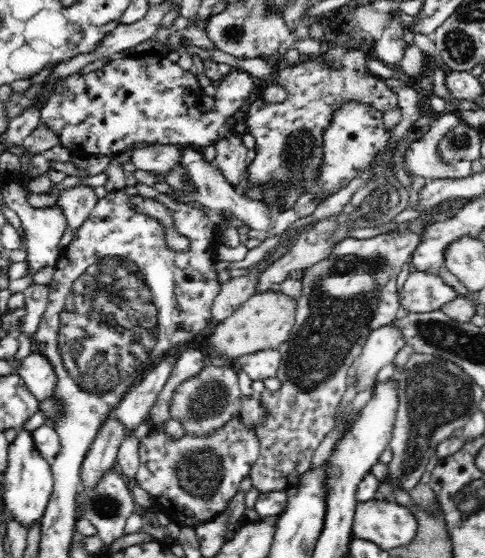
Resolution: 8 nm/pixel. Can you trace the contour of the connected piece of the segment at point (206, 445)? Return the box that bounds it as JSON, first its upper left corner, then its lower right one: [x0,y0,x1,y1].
[134,349,259,528]

